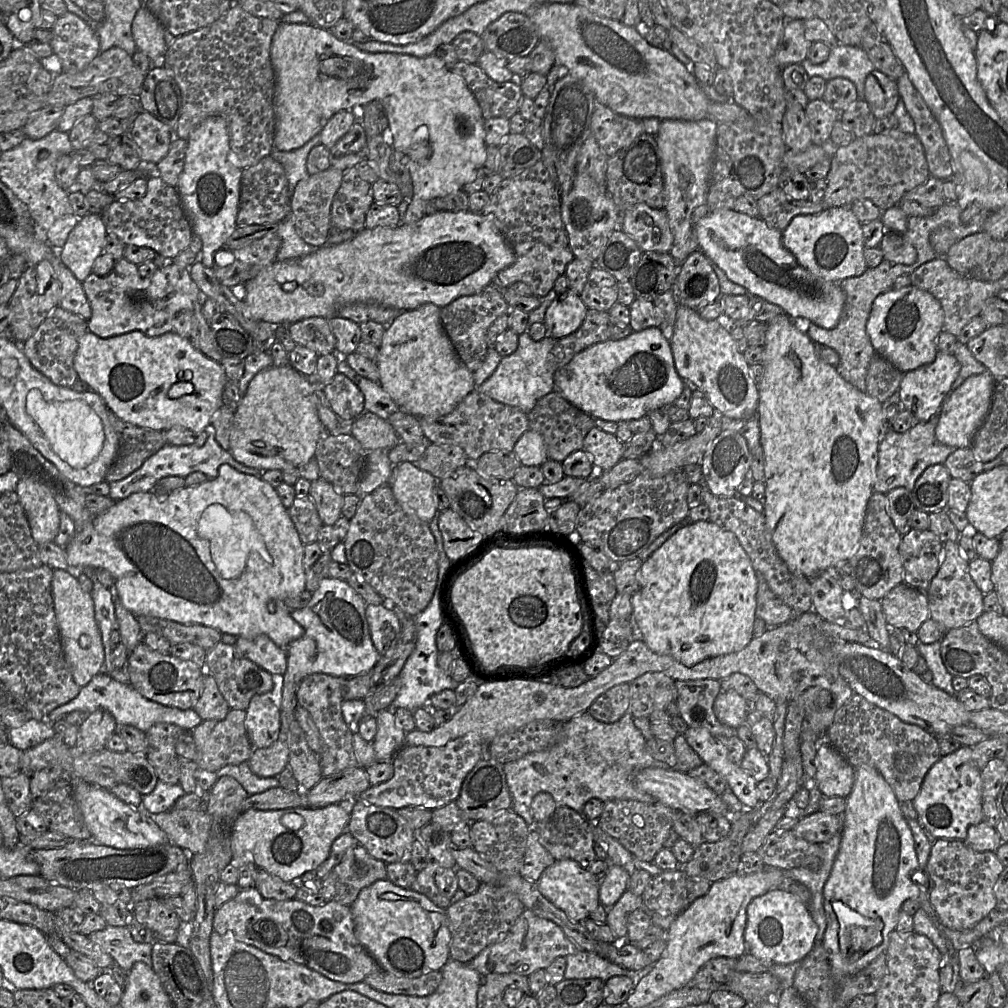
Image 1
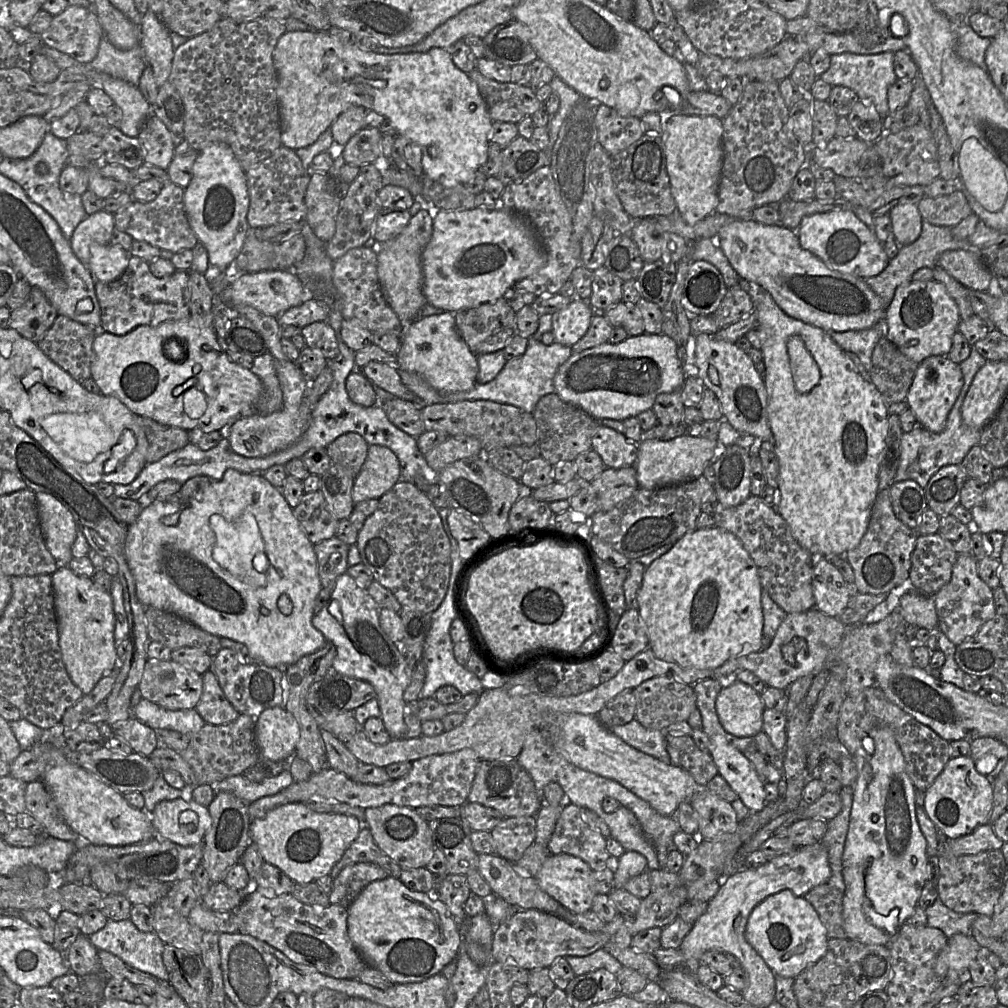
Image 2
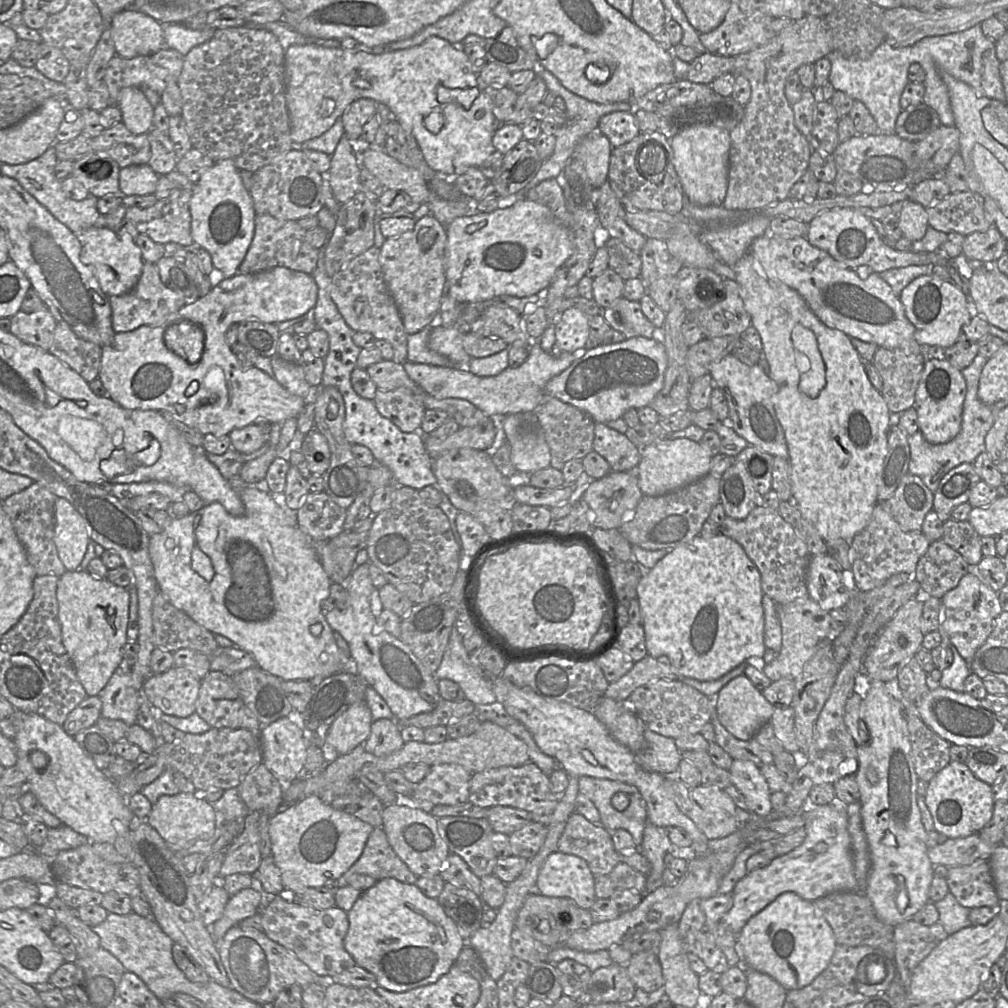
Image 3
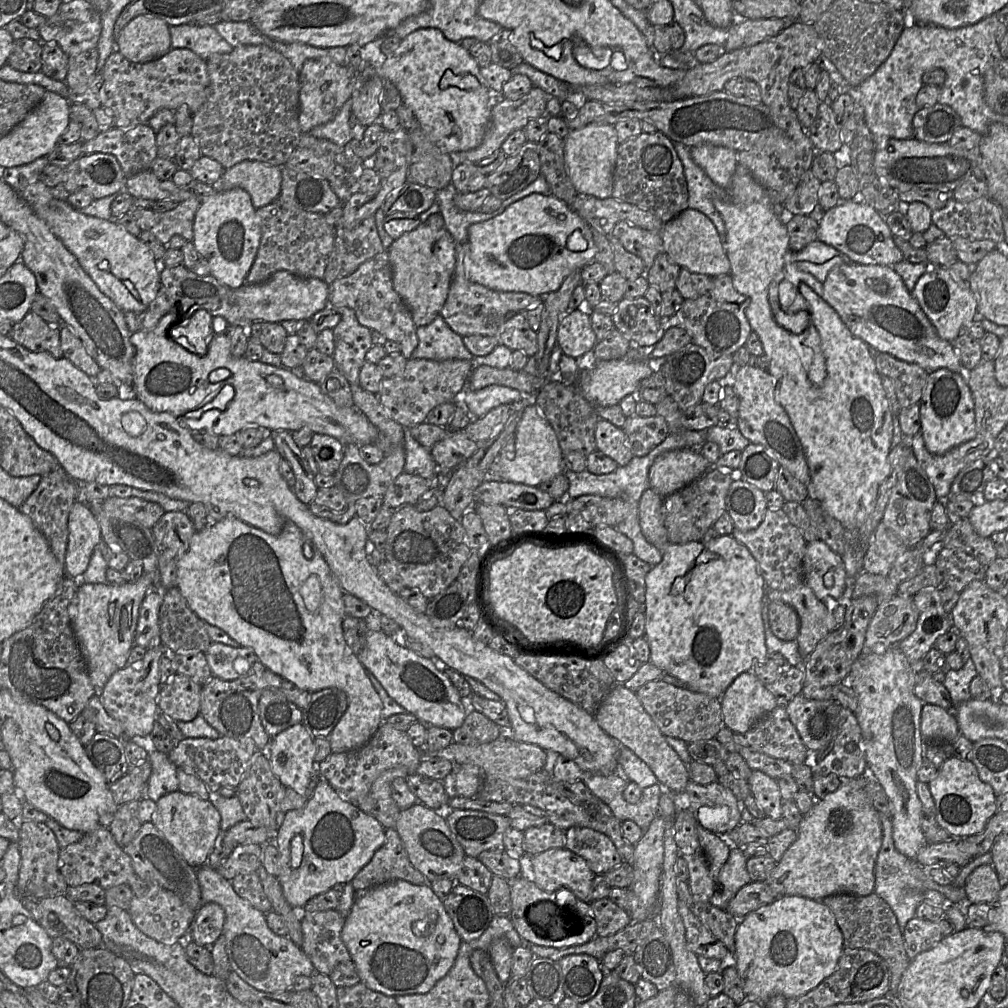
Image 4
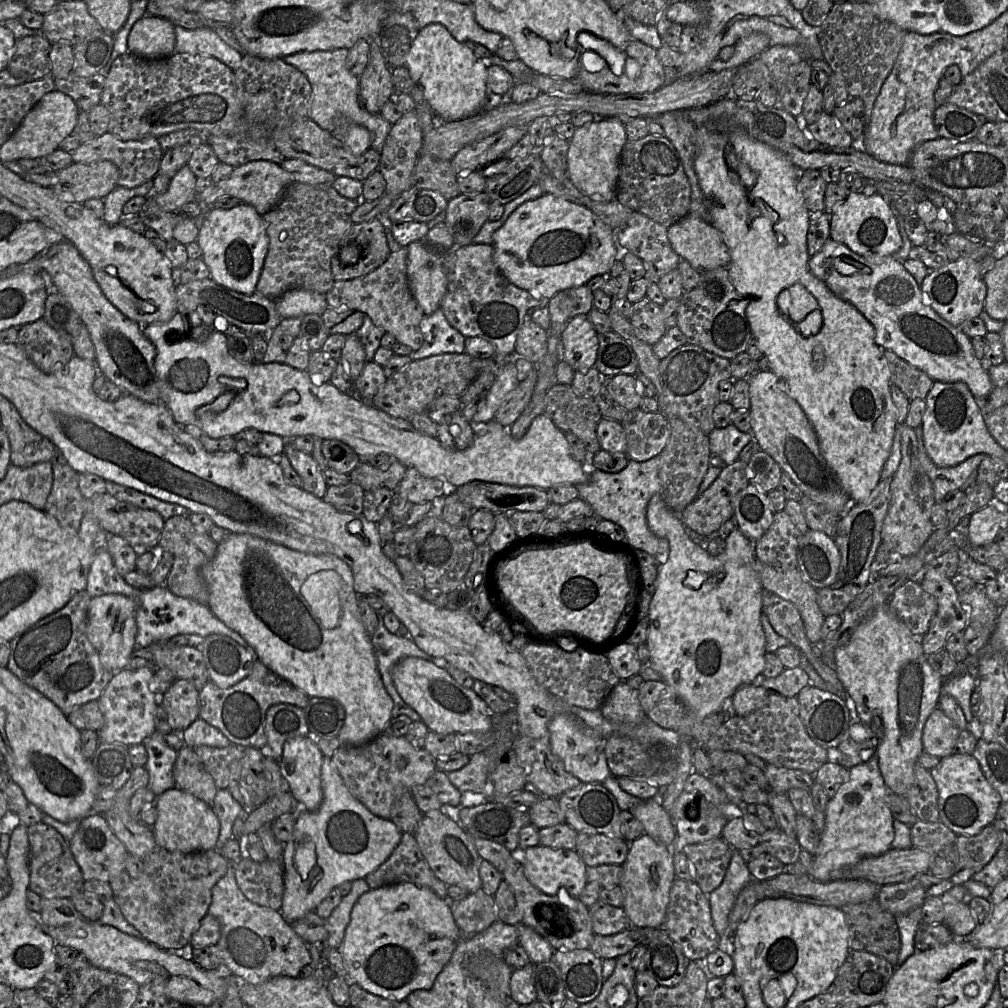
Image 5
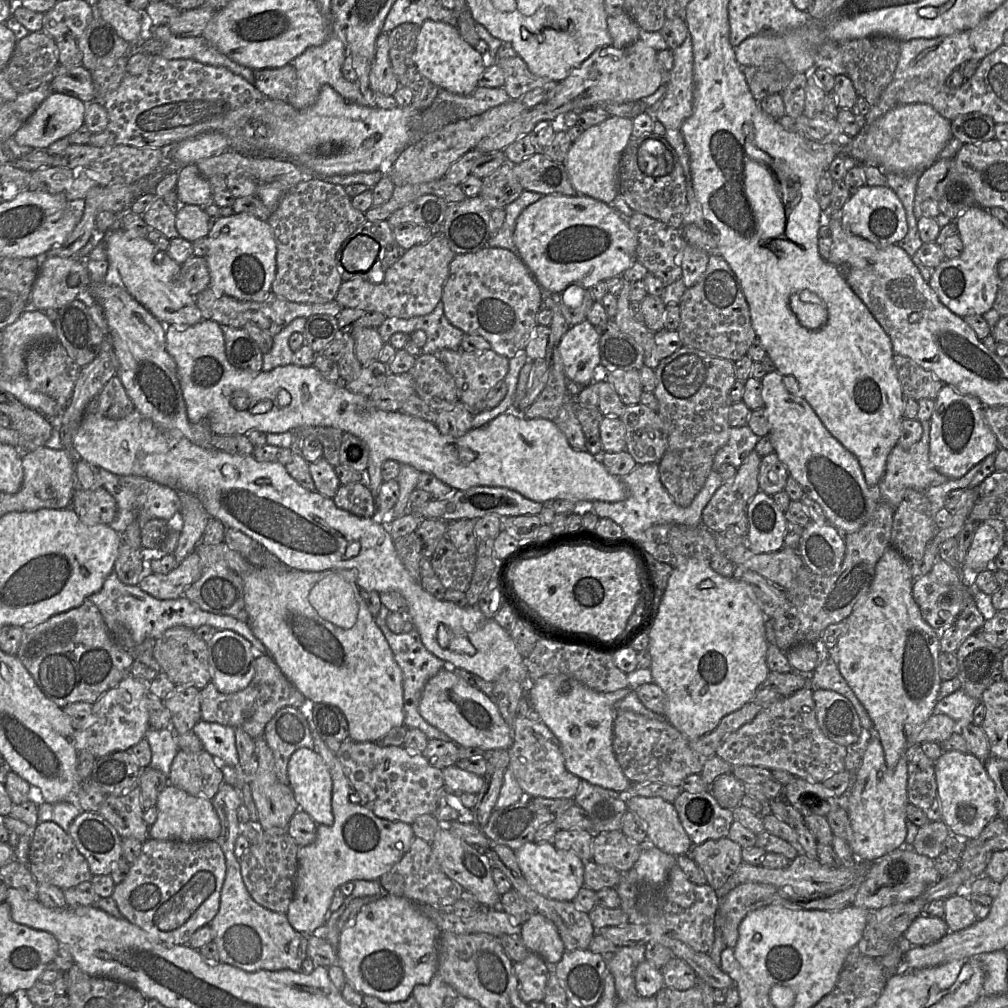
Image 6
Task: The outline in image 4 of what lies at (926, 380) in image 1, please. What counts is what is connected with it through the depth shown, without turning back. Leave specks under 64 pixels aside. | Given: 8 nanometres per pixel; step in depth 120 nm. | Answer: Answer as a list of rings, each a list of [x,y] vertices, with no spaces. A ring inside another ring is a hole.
[[[940,368],[929,371],[920,405],[921,434],[927,450],[942,455],[976,436],[974,400],[966,374]]]

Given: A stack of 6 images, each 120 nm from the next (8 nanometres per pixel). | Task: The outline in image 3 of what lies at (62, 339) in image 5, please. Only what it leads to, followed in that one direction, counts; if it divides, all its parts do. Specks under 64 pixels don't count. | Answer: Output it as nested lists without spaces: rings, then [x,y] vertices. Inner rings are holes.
[[[47,306],[31,313],[19,311],[11,318],[10,332],[24,343],[48,351],[57,323]]]

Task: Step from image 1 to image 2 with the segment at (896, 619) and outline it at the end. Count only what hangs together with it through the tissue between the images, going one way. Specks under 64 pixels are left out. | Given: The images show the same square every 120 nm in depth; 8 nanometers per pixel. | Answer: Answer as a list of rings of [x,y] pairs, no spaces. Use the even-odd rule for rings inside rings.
[[[915,590],[908,591],[900,597],[899,610],[909,625],[927,630],[938,627],[938,617],[932,597],[921,595]]]

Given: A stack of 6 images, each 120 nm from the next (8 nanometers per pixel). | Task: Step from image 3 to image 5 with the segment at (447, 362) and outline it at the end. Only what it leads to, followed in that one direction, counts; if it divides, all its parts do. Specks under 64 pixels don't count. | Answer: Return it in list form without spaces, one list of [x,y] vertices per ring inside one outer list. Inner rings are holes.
[[[440,308],[422,318],[420,329],[423,344],[410,355],[412,360],[446,353],[465,353],[465,337],[449,324]]]

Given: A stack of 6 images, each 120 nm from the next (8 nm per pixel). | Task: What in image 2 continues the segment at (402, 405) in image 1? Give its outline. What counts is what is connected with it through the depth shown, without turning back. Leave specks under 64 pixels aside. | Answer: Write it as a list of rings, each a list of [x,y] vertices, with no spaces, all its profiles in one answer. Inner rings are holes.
[[[444,311],[414,319],[401,335],[396,352],[398,370],[421,376],[439,392],[468,391],[477,383],[477,355],[481,354],[473,353],[458,333],[454,313]]]

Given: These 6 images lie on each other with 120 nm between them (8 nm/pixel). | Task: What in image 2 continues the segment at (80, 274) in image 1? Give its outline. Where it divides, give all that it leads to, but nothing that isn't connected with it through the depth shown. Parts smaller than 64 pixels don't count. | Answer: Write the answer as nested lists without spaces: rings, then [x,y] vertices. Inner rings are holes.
[[[103,210],[87,216],[74,230],[70,241],[76,257],[88,267],[90,246],[93,242],[106,246],[110,244],[115,229],[114,215]]]

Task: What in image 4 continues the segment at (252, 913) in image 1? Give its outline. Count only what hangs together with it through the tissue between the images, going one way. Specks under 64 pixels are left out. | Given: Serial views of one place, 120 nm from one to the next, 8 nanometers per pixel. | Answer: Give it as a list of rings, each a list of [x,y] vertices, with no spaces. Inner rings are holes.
[[[337,910],[299,911],[303,935],[300,948],[317,972],[329,976],[337,964],[351,960],[341,937],[346,918]]]

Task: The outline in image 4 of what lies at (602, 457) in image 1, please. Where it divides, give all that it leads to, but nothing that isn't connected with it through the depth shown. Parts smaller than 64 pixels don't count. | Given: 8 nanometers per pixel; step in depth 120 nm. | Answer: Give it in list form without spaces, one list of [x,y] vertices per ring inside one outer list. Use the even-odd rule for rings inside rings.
[[[598,420],[595,439],[597,450],[612,458],[619,466],[627,465],[634,457],[624,430],[607,420]]]

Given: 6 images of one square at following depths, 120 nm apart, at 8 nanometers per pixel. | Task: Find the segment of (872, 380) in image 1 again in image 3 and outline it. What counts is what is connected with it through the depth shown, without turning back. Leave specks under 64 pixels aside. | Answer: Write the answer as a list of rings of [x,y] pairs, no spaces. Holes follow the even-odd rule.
[[[878,347],[872,365],[883,381],[881,394],[892,413],[914,407],[915,393],[926,363],[923,353]]]

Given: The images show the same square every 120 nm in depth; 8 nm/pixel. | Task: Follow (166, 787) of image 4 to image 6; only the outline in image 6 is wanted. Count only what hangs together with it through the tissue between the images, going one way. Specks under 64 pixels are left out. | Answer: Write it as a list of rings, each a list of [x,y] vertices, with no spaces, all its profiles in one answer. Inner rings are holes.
[[[172,728],[162,730],[149,729],[146,739],[151,748],[151,762],[149,767],[159,770],[169,777],[172,763],[179,751],[176,735]]]

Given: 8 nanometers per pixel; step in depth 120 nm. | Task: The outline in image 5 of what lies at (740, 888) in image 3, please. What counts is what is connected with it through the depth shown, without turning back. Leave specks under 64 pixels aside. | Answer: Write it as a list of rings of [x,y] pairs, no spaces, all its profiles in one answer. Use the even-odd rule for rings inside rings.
[[[873,755],[867,762],[856,765],[848,771],[847,781],[840,786],[835,796],[829,799],[819,849],[811,858],[808,876],[819,882],[850,880],[847,879],[847,873],[852,866],[863,858],[876,857],[888,852],[894,839],[894,818],[886,803],[886,796],[891,792],[881,775],[877,757]]]

